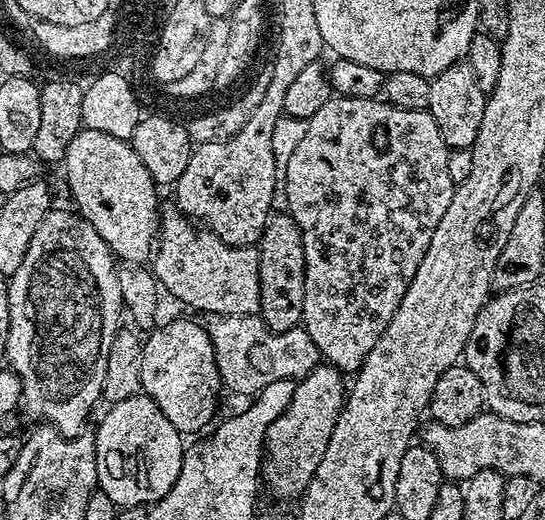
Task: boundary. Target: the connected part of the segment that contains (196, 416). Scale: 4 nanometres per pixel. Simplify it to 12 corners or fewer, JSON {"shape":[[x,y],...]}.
{"shape":[[200,322],[143,342],[142,392],[180,435],[216,420],[221,382]]}

